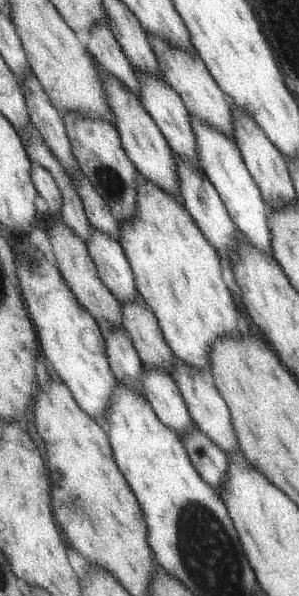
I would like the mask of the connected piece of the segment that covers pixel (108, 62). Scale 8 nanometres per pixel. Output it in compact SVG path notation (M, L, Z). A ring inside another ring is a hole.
M95 24L89 34L91 36L86 48L96 64L139 98L138 74L121 51L108 24Z

